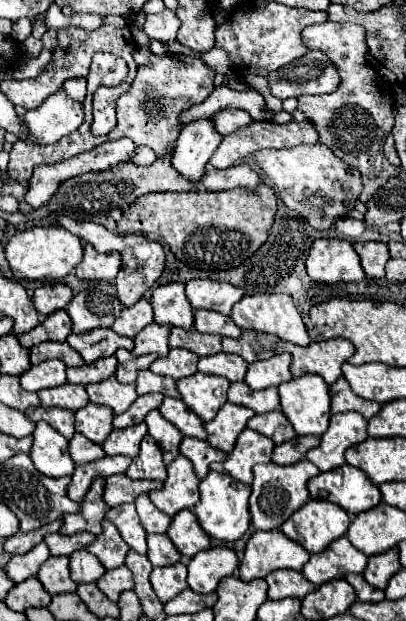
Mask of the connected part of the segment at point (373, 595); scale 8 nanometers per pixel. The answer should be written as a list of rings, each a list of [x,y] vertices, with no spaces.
[[[348,573],[344,579],[354,587],[354,591],[356,591],[360,601],[380,601],[380,599],[384,599],[384,591],[374,589],[370,583],[366,583],[366,579],[362,575]]]

